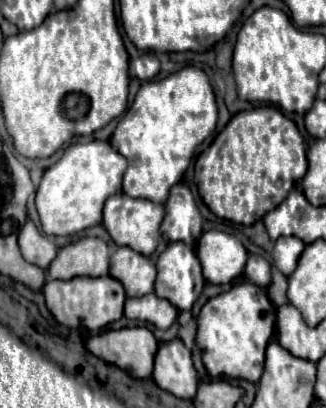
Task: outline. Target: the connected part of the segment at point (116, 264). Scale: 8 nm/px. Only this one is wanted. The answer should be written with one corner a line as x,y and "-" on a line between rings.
128,246
118,248
110,258
110,276
124,284
128,298
140,298
154,290
156,266

